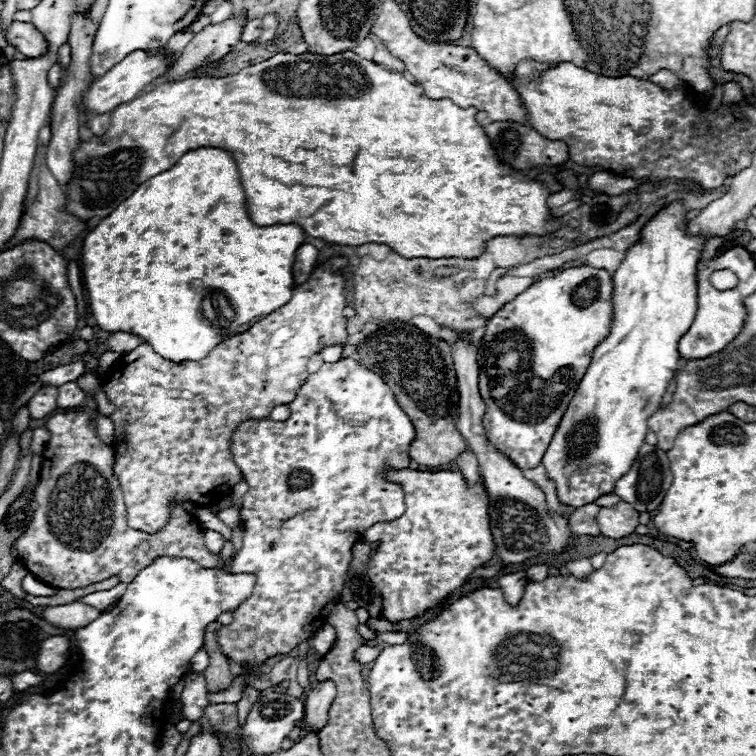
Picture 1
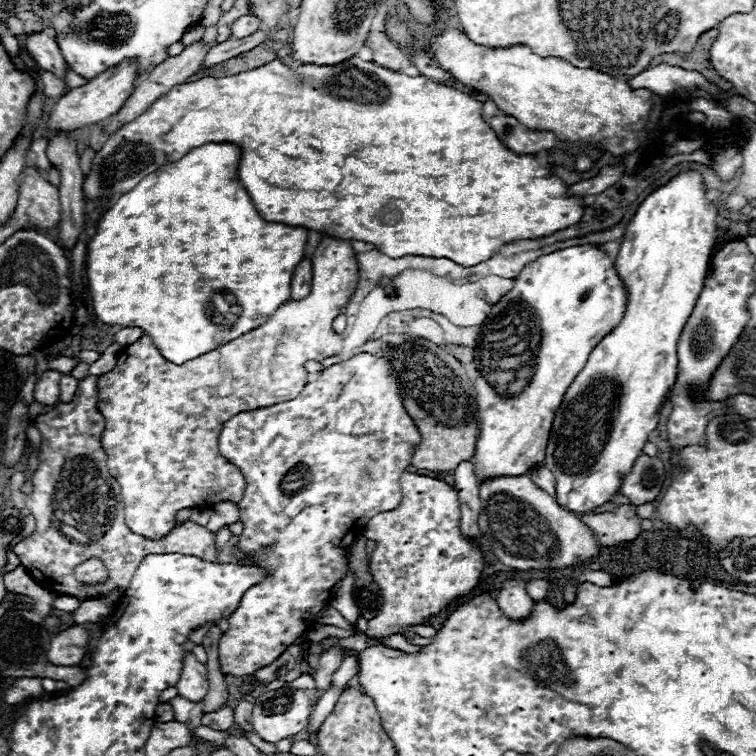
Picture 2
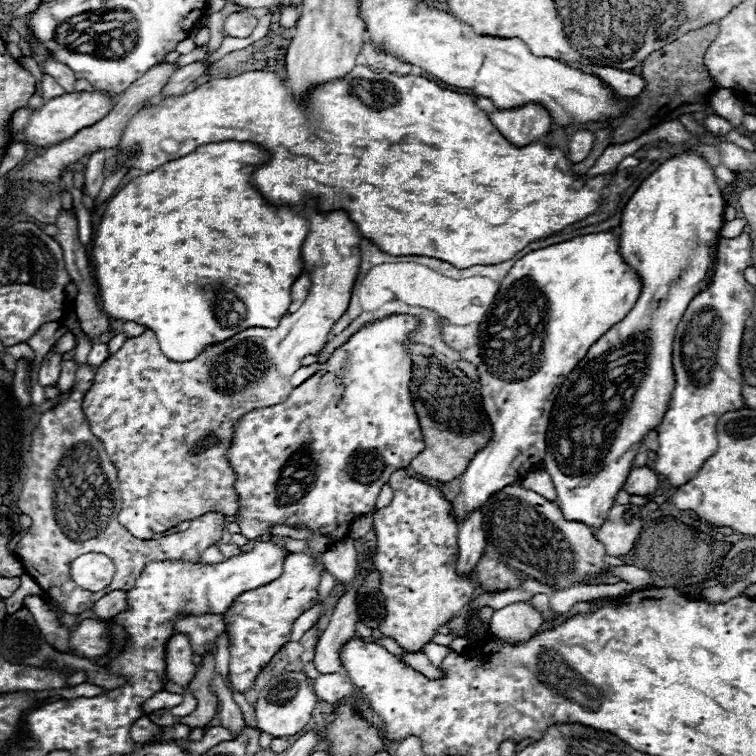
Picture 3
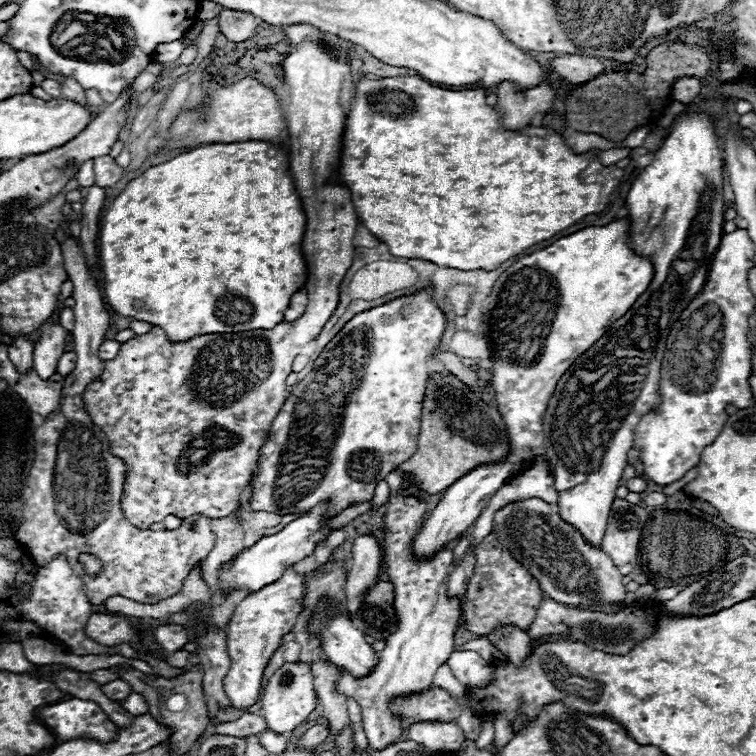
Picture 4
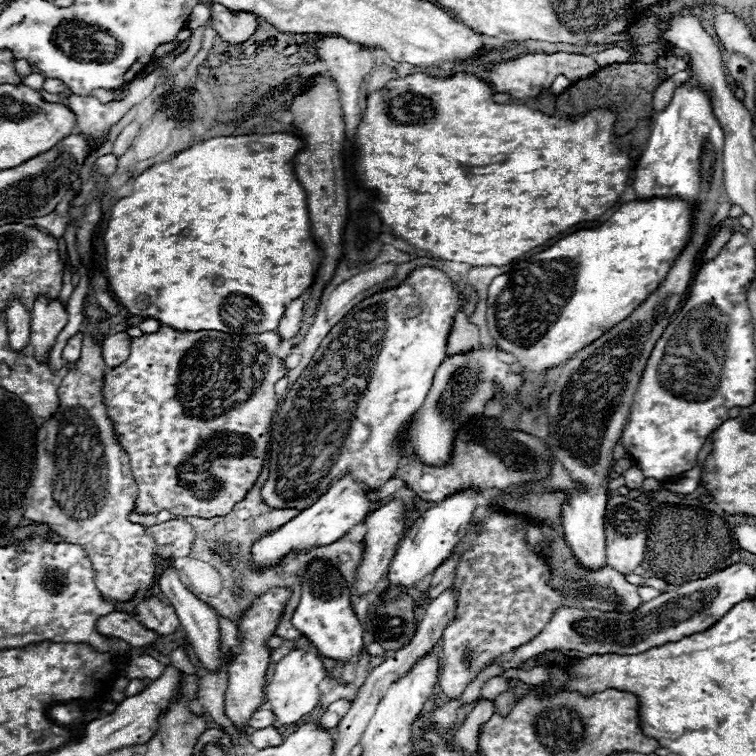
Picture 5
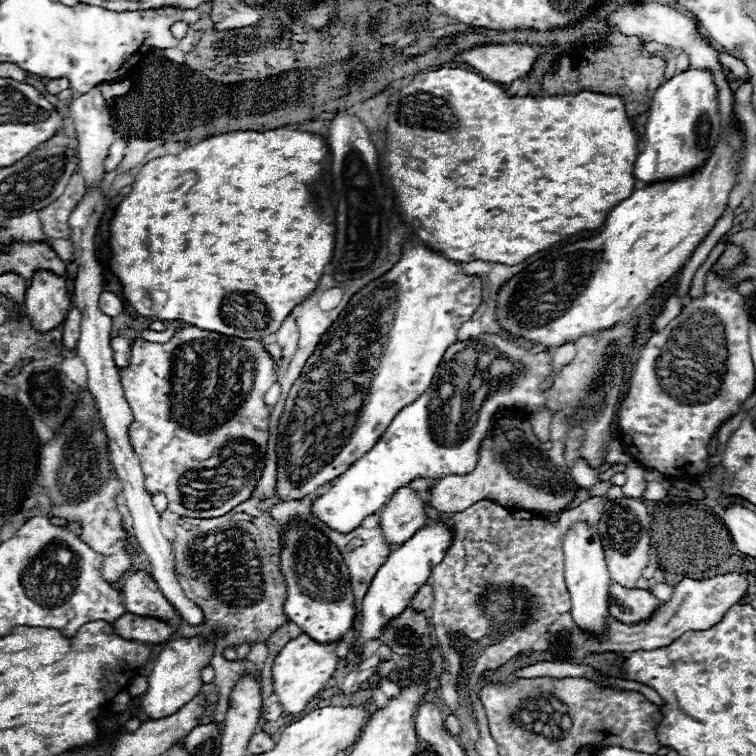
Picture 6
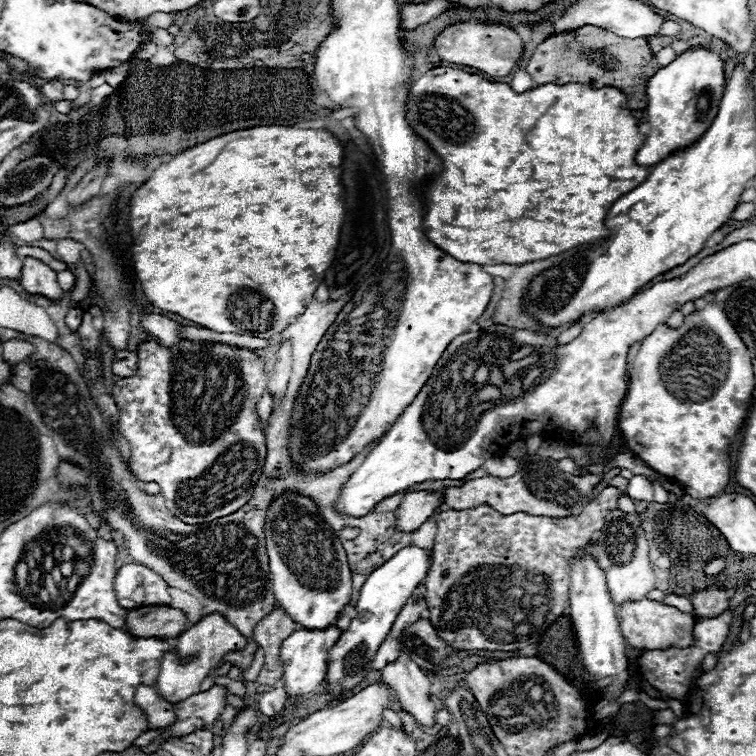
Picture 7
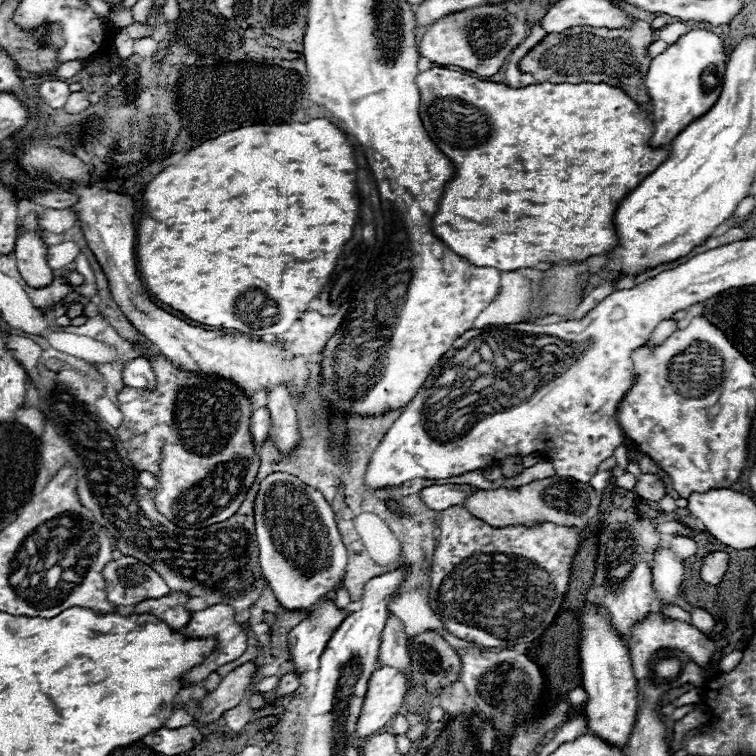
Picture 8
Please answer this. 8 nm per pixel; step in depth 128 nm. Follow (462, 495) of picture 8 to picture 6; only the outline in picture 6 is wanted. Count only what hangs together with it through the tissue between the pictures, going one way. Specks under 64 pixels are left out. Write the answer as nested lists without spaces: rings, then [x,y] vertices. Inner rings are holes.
[[[398,488],[388,504],[380,510],[378,524],[390,546],[400,546],[426,524],[424,500],[412,488]]]

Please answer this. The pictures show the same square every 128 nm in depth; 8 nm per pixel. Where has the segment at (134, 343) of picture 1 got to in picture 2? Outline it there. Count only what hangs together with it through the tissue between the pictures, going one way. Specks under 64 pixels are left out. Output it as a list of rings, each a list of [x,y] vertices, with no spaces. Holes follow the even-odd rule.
[[[122,328],[120,332],[116,332],[114,334],[114,338],[116,338],[116,344],[118,346],[130,346],[130,344],[134,344],[136,340],[140,340],[144,336],[144,332],[140,330],[140,328]]]

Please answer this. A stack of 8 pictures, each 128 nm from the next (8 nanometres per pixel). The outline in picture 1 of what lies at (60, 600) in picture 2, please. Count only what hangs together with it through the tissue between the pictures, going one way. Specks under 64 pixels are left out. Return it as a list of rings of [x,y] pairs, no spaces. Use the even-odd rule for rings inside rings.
[[[28,574],[28,576],[22,578],[22,590],[24,590],[26,594],[32,594],[32,596],[54,596],[54,594],[56,594],[54,588],[42,584],[42,582],[40,582],[36,576],[32,576],[32,574]],[[120,582],[120,584],[114,586],[112,590],[104,590],[104,592],[88,594],[88,596],[84,596],[84,598],[78,598],[78,602],[84,602],[84,604],[94,606],[94,608],[98,608],[98,610],[106,610],[110,604],[114,604],[114,602],[122,596],[124,590],[126,590],[126,584]]]

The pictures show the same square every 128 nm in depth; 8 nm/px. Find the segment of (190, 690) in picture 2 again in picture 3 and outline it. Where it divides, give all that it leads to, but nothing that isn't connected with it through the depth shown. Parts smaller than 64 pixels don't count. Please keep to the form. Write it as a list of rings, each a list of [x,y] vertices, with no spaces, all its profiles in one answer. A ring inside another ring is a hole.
[[[174,634],[166,648],[166,674],[180,688],[188,688],[196,676],[196,664],[192,662],[192,648],[186,634]]]

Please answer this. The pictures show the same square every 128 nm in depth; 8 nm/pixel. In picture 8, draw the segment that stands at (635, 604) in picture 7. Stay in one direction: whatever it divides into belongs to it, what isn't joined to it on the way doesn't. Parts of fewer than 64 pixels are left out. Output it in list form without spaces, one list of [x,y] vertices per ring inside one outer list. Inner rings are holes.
[[[650,612],[644,620],[640,620],[638,624],[634,624],[632,634],[628,636],[628,648],[630,648],[630,660],[632,660],[634,678],[636,678],[636,680],[644,680],[644,678],[650,674],[650,670],[648,670],[650,658],[652,658],[652,654],[654,654],[658,648],[680,650],[680,652],[688,654],[696,664],[706,666],[708,660],[710,660],[710,656],[712,656],[712,652],[714,652],[714,642],[708,640],[708,638],[706,638],[696,626],[692,626],[692,624],[686,624],[686,622],[668,618],[668,616],[664,616],[662,612]]]

